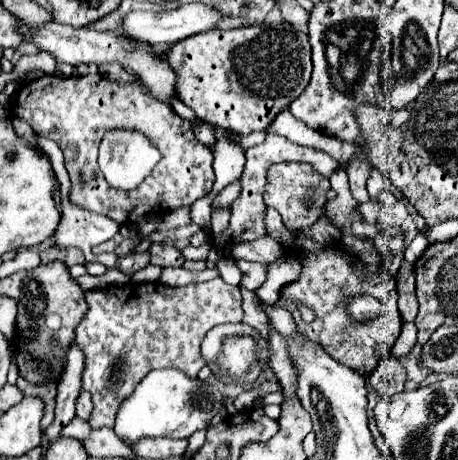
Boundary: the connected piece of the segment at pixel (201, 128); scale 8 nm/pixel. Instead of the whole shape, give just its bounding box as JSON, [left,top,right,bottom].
[194,123,216,147]

